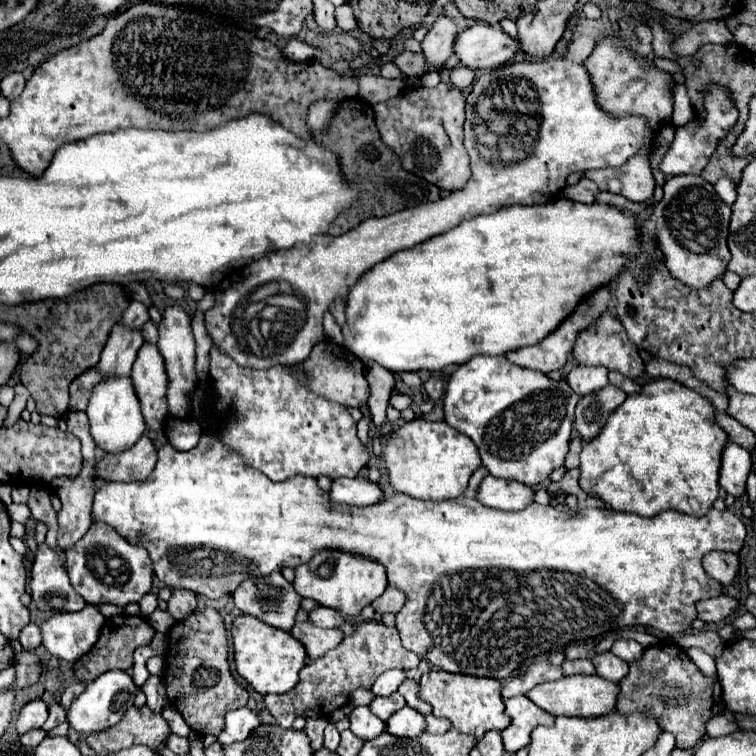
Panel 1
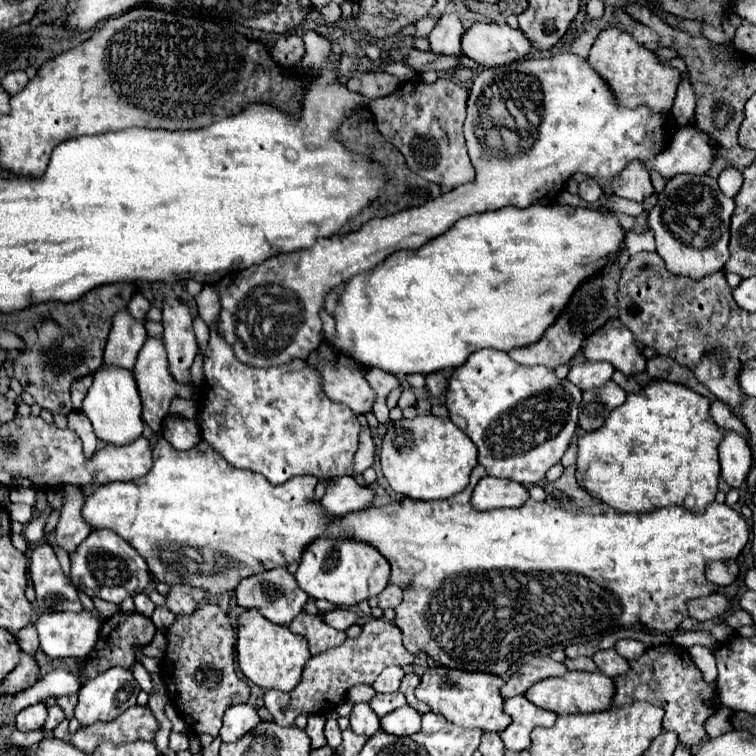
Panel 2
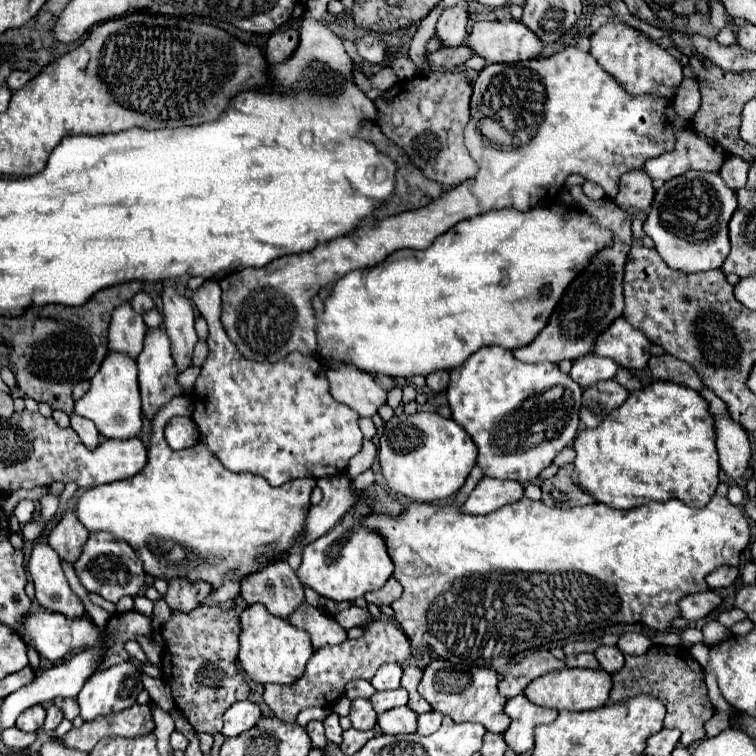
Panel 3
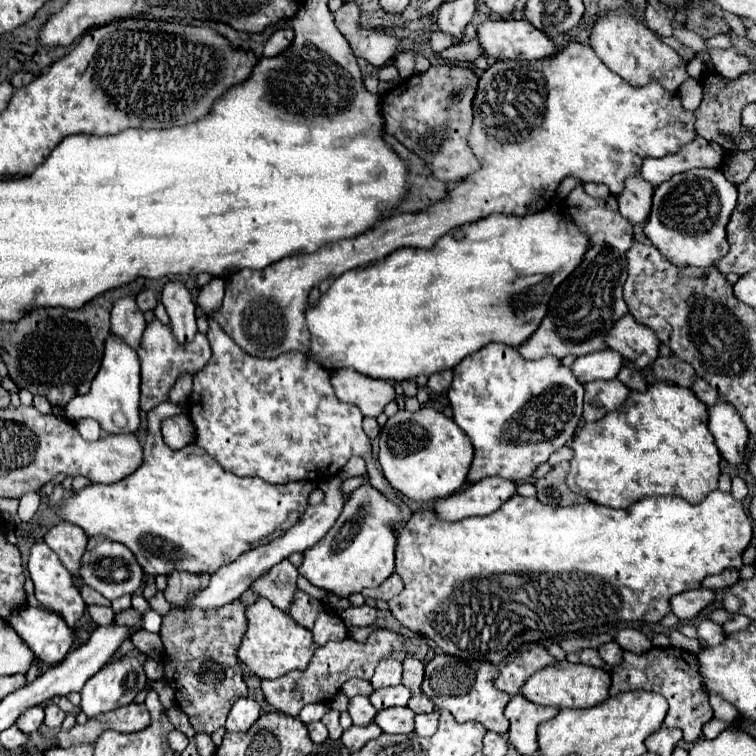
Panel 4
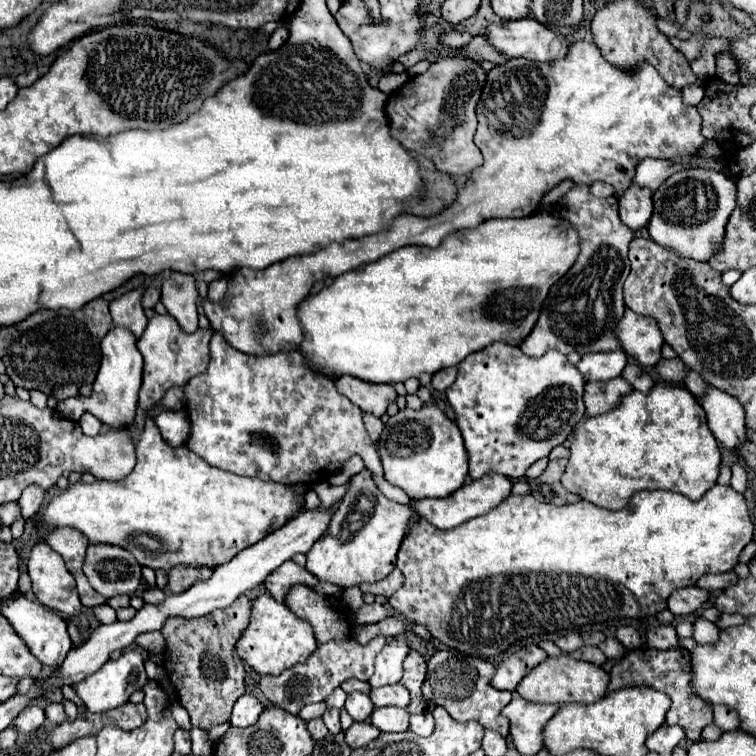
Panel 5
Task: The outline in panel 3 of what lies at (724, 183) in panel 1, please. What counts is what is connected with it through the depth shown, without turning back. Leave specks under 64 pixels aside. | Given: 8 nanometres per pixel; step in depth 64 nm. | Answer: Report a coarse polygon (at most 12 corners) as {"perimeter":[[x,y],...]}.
{"perimeter":[[736,156],[726,158],[720,176],[728,188],[746,184],[748,166]]}

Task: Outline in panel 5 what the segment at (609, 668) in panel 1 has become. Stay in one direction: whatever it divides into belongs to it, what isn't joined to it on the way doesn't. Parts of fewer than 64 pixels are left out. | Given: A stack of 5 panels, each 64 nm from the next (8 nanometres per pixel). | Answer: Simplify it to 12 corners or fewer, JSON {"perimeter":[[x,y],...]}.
{"perimeter":[[606,638],[598,648],[608,660],[620,660],[626,648],[616,638]]}

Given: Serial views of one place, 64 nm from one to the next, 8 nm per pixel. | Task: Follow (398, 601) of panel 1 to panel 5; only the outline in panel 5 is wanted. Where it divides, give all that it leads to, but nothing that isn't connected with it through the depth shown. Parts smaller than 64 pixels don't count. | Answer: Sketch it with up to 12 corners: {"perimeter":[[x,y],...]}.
{"perimeter":[[394,568],[376,584],[362,584],[364,594],[390,598],[402,586],[402,572]]}

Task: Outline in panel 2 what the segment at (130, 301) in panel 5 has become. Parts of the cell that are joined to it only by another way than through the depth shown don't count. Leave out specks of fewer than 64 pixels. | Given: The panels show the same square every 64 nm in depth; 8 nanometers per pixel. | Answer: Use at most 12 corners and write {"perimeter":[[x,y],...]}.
{"perimeter":[[116,314],[104,366],[132,370],[148,336],[144,322]]}

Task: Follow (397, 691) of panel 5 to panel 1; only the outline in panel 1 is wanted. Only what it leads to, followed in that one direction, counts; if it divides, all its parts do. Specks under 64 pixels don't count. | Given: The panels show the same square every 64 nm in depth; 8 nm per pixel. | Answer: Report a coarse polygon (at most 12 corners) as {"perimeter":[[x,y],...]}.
{"perimeter":[[394,692],[378,696],[370,710],[388,720],[396,710],[406,706],[406,700]]}

